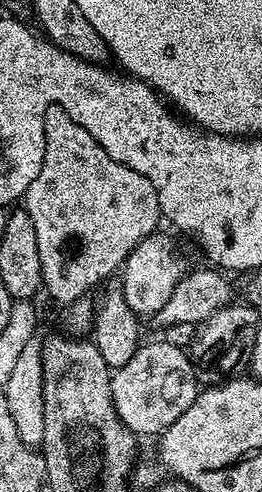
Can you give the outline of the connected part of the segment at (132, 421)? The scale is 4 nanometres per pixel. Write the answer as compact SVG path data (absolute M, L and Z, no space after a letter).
M165 339L150 341L139 344L135 354L124 366L113 370L110 379L110 390L112 391L112 403L118 418L129 427L131 433L154 433L160 435L198 397L200 392L199 374L196 366L190 360L189 352L181 345L173 345Z

